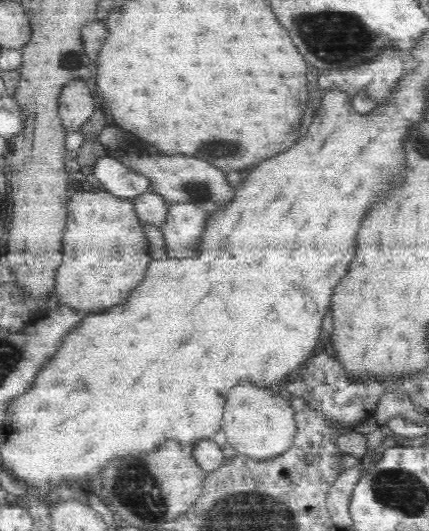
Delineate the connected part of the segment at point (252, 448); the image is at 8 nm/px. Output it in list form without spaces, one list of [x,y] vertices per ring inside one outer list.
[[[245,380],[238,383],[224,399],[222,431],[227,443],[240,454],[254,459],[270,459],[292,447],[297,432],[295,414],[290,402],[282,397],[277,387],[258,387],[250,380]]]

